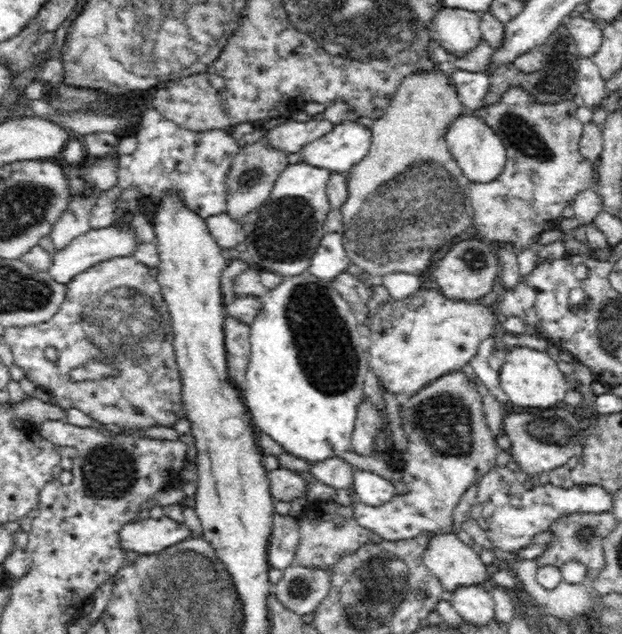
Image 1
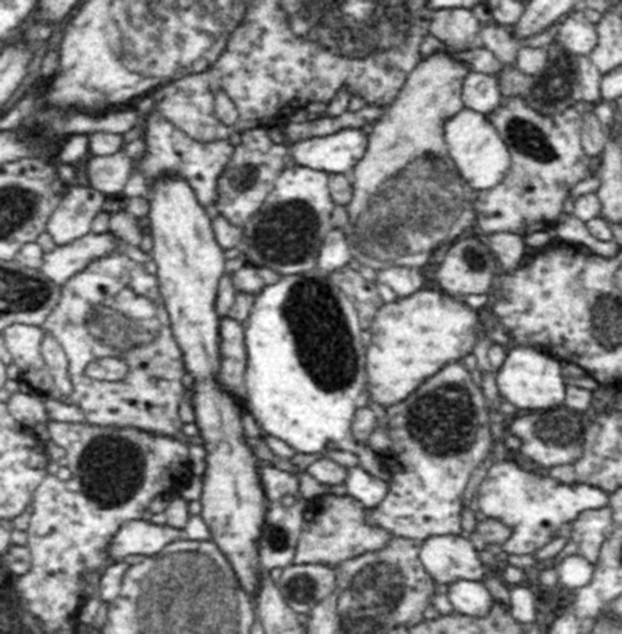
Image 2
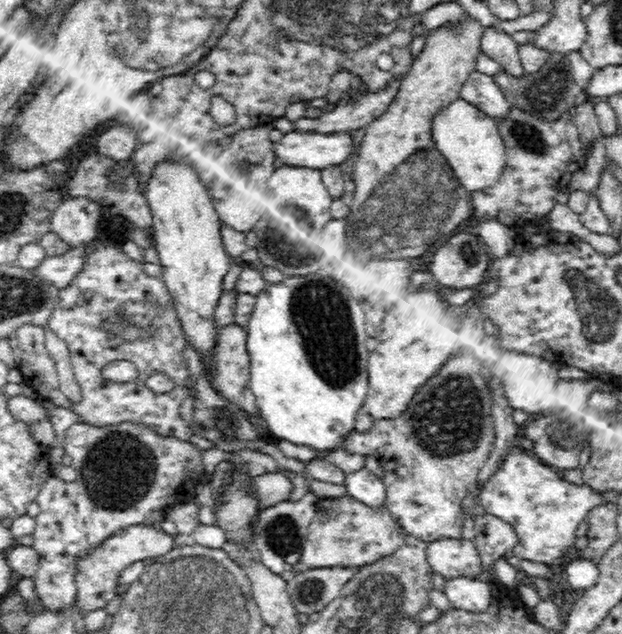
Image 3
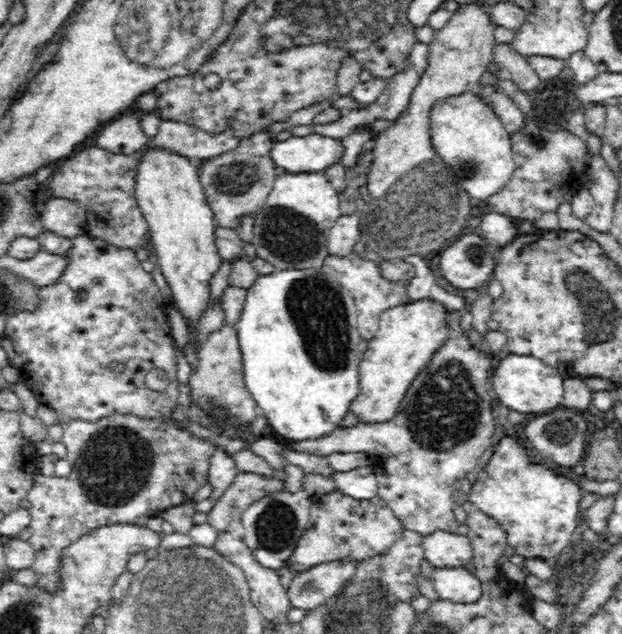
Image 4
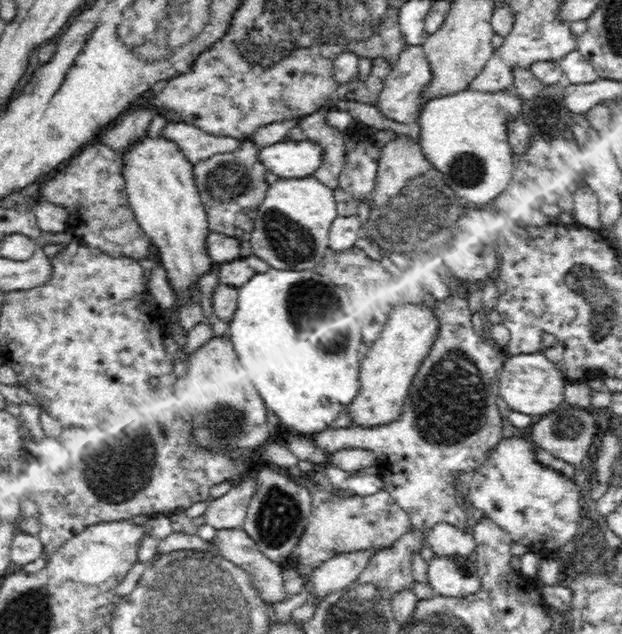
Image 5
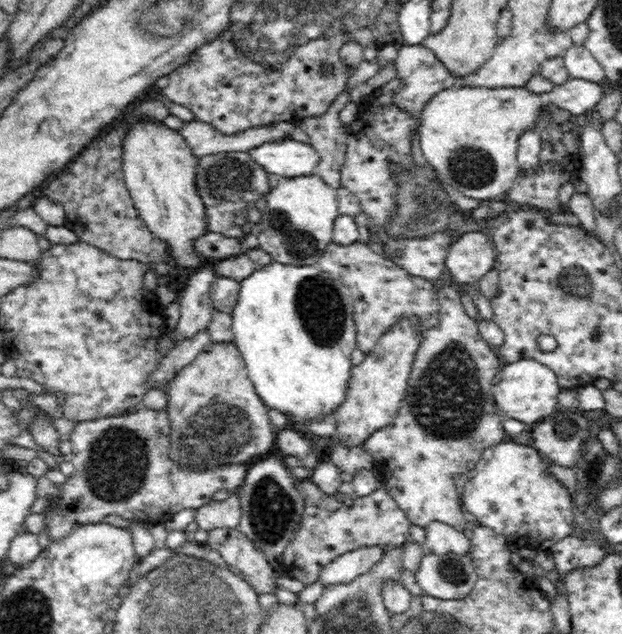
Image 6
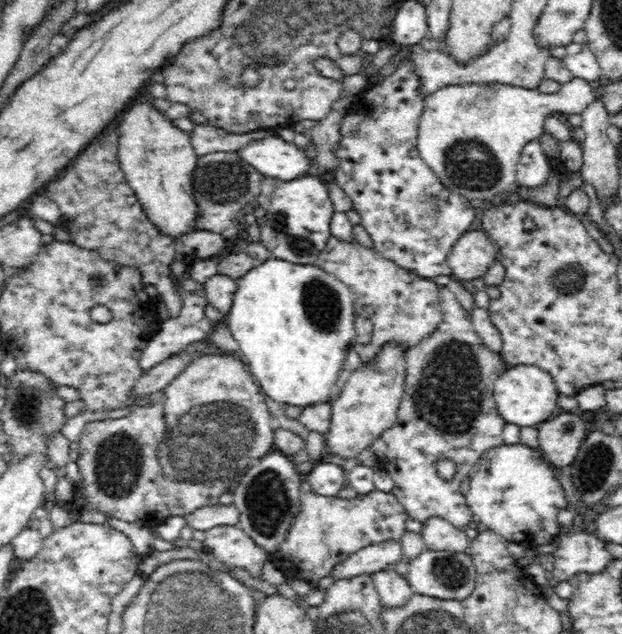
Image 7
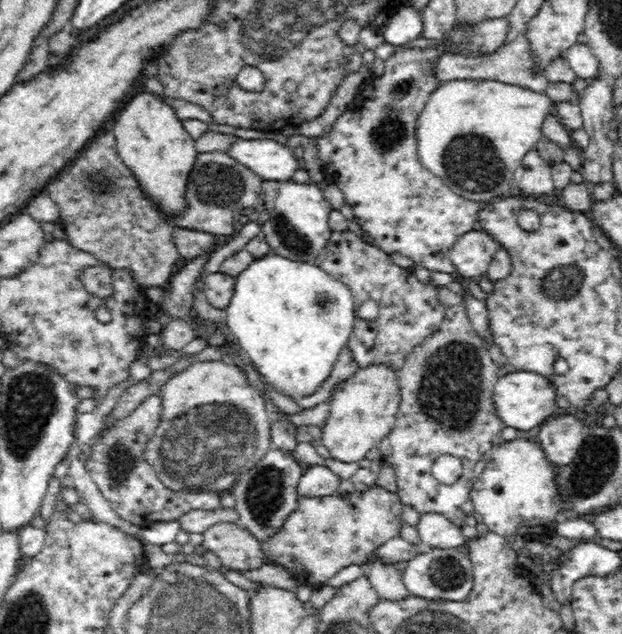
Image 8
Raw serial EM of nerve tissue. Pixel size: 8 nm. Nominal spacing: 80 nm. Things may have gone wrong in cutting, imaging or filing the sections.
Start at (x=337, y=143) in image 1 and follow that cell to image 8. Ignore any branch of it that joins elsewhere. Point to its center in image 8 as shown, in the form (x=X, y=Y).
(x=274, y=162)

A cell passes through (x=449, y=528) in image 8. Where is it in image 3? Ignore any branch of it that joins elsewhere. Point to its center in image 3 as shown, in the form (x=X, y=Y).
(x=452, y=558)

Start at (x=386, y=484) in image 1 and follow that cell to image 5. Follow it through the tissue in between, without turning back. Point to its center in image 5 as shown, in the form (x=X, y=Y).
(x=367, y=481)

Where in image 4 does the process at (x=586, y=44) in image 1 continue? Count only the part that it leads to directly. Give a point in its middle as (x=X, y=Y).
(x=556, y=31)

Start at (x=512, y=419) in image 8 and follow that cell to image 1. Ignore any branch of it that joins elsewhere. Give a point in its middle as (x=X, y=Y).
(x=531, y=378)

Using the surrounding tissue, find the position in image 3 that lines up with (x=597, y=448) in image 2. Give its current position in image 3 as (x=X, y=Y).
(x=604, y=450)

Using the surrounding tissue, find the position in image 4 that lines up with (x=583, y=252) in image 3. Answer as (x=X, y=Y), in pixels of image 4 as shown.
(x=589, y=255)

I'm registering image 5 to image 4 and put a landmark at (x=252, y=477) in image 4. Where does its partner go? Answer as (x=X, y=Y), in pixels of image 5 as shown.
(x=256, y=474)

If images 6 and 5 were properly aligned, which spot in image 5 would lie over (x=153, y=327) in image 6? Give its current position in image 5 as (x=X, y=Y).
(x=149, y=330)

